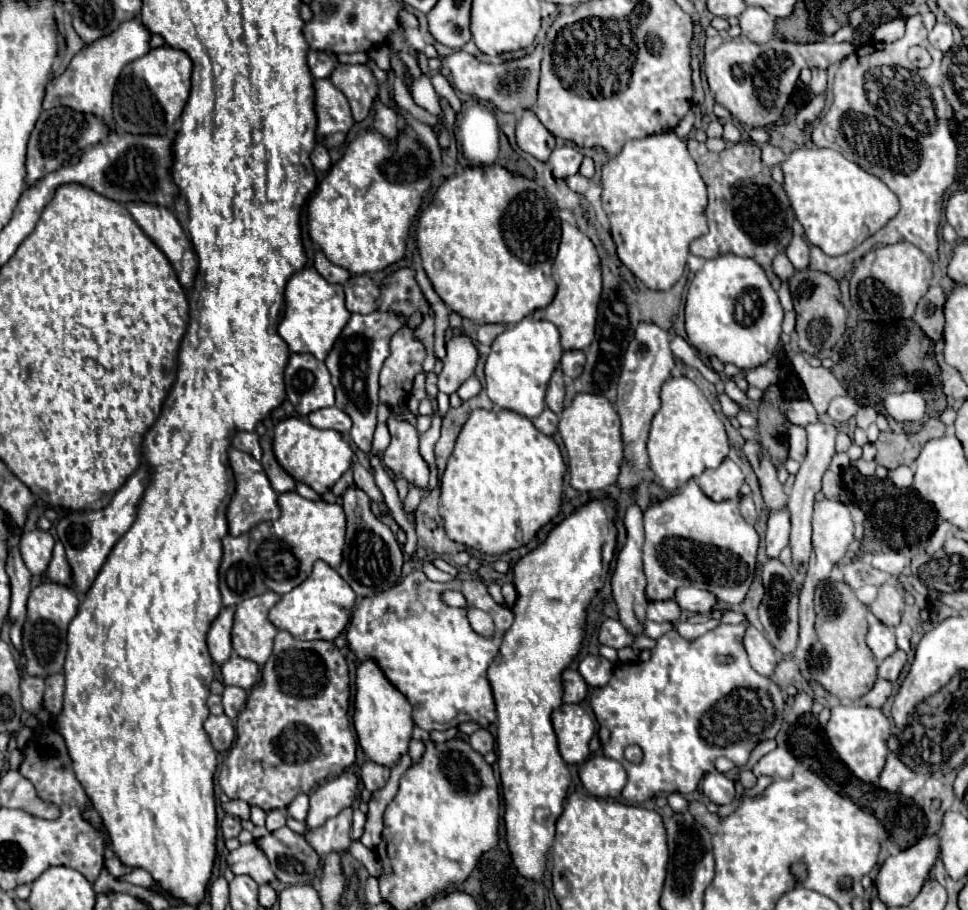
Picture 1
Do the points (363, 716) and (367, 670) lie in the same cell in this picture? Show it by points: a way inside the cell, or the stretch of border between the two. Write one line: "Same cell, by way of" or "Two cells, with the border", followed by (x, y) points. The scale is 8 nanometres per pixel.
Same cell, by way of (365, 693)

